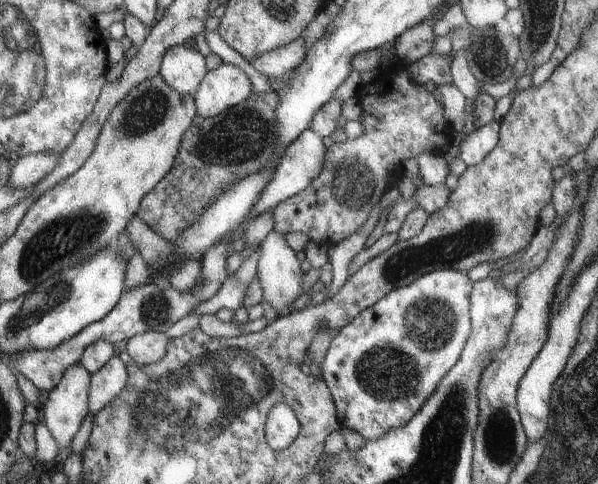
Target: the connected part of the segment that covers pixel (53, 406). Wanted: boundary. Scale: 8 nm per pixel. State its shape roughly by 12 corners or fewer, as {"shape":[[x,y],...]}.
{"shape":[[82,364],[63,373],[41,422],[58,450],[71,446],[88,415],[91,375]]}

